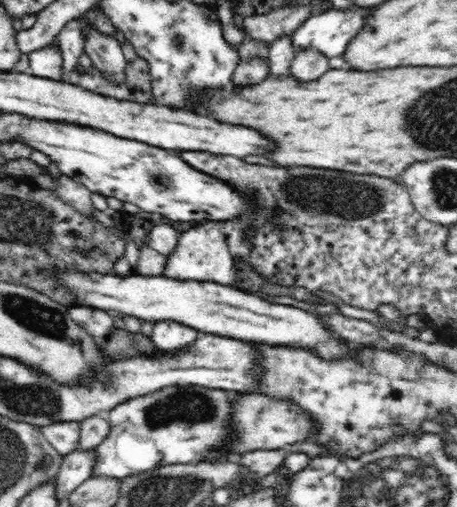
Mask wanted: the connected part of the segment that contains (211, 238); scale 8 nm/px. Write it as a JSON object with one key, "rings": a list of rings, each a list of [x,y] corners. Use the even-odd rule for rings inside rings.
{"rings":[[[205,221],[190,224],[190,229],[179,234],[178,245],[166,258],[164,276],[180,281],[216,282],[220,285],[232,286],[236,281],[233,258],[230,254],[226,235],[227,223],[221,221]]]}

